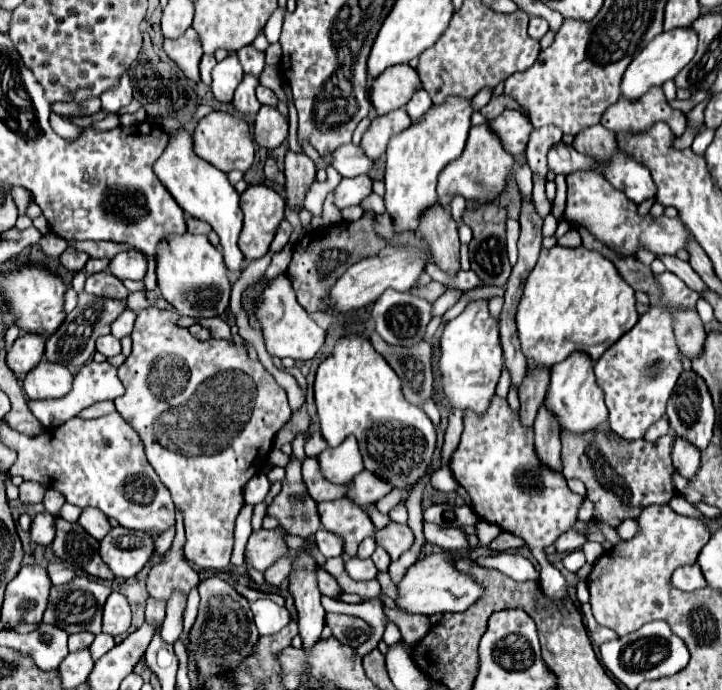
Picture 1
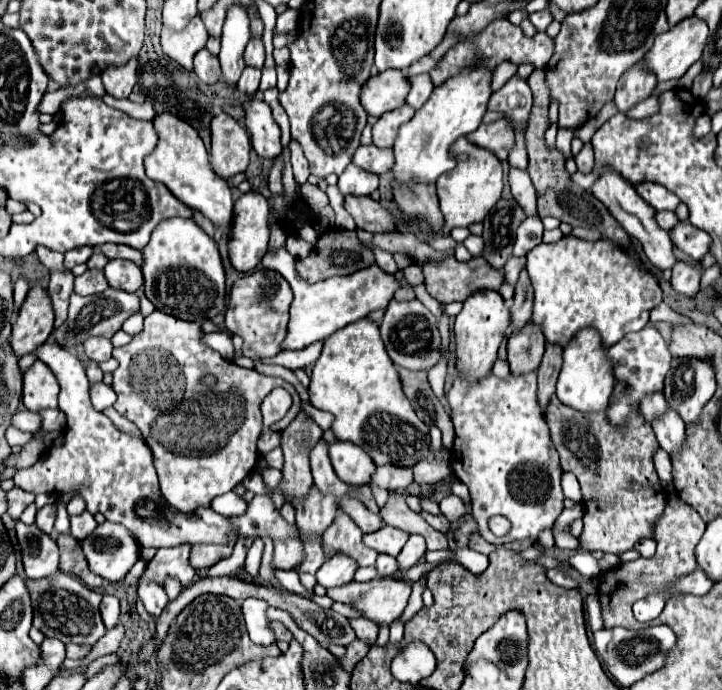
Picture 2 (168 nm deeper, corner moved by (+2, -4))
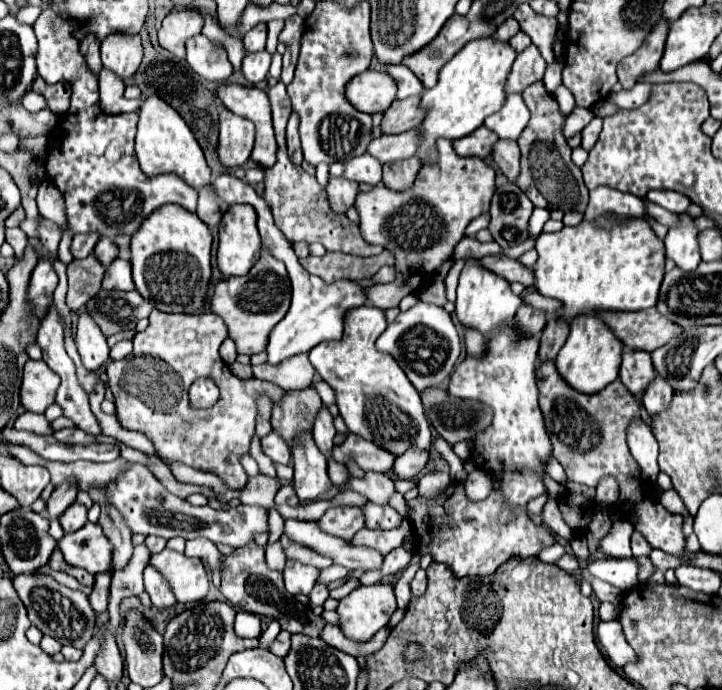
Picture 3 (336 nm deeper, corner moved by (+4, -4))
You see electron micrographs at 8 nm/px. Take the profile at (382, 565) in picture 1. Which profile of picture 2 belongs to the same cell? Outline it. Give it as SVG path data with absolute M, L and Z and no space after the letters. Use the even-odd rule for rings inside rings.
M379 555L375 567L377 567L381 577L389 577L389 575L393 575L397 571L397 561L393 557L389 557L389 555Z

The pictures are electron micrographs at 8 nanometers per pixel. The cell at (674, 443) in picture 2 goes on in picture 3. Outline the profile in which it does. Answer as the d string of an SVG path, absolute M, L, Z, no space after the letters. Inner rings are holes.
M657 373L643 393L643 405L647 413L663 413L669 407L671 397L673 397L671 385Z

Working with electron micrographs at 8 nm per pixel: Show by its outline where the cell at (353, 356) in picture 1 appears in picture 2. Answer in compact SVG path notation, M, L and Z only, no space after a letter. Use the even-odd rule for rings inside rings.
M359 319L325 339L321 357L313 367L309 395L313 407L321 411L329 411L335 417L331 425L335 439L351 441L363 447L363 451L373 459L375 465L395 465L409 469L417 461L421 461L425 453L429 453L429 427L415 415L411 403L403 395L403 389L397 379L397 369L393 361L387 357L377 325L369 319Z

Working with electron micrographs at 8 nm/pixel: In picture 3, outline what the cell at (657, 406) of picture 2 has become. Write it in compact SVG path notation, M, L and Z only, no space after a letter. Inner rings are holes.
M625 349L621 373L619 373L619 379L623 381L623 385L631 393L641 395L645 391L645 385L649 385L653 377L655 377L655 369L651 363L651 355L639 349Z

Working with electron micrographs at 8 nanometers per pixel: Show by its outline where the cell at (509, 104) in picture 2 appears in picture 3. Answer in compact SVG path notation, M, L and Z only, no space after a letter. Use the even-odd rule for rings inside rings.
M529 45L523 53L517 55L513 63L513 71L507 79L507 93L521 93L531 83L541 81L545 69L547 69L547 63L541 57L539 49L535 45Z

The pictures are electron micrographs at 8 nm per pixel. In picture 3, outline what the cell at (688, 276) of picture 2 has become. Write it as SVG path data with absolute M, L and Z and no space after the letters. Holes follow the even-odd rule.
M681 213L679 223L667 231L667 257L673 259L681 269L697 269L697 265L701 263L697 235L699 229L695 227L693 217L689 217L687 213Z

